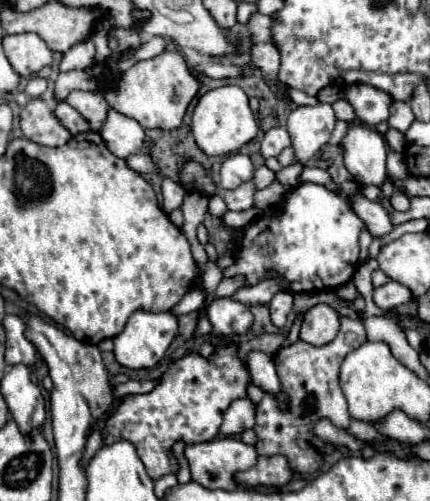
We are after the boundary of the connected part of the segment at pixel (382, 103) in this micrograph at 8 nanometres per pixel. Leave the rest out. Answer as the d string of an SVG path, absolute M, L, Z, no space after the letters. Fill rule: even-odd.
M351 84L345 92L345 100L353 106L357 118L365 124L379 124L387 120L389 106L393 102L389 94L367 84Z

